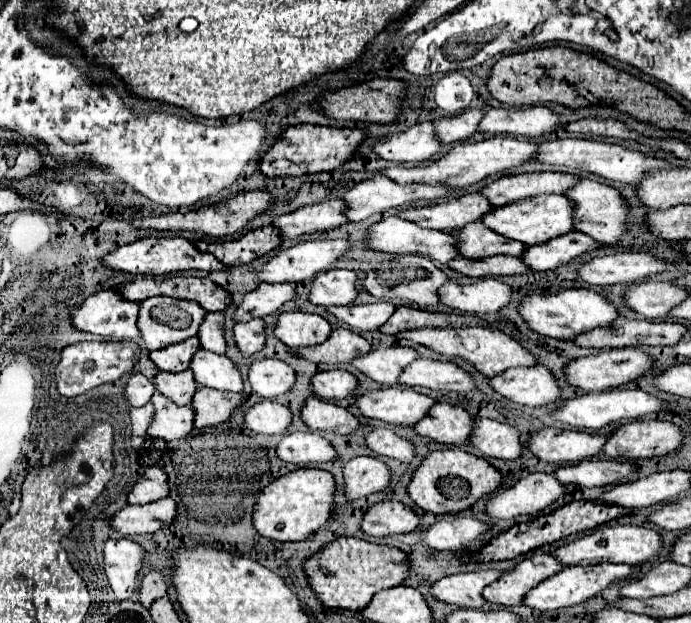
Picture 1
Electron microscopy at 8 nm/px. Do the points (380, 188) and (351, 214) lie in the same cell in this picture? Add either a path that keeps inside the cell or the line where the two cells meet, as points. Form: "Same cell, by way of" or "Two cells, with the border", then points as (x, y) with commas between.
Same cell, by way of (360, 208)

